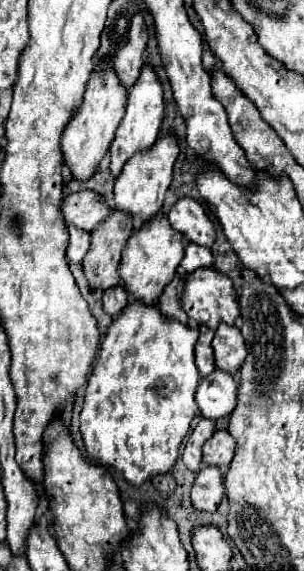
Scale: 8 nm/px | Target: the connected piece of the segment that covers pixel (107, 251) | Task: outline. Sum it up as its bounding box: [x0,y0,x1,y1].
[83,211,133,291]

